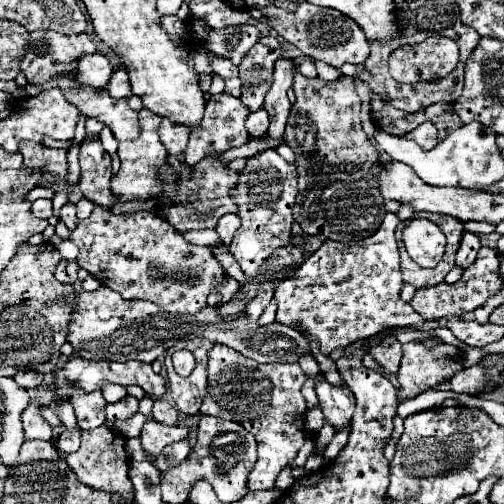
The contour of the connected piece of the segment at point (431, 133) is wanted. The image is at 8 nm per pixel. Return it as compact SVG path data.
M424 122L418 126L418 130L412 130L410 134L406 134L406 138L418 142L422 146L422 150L432 150L438 140L436 140L436 126L432 122Z

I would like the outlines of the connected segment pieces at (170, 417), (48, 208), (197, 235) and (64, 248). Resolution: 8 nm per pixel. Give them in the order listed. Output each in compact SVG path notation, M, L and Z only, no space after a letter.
M158 398L154 400L154 420L160 424L178 424L178 410L170 402Z
M36 200L36 202L32 202L32 214L36 218L48 220L52 216L52 200Z
M192 230L184 232L184 238L192 244L204 244L204 246L222 246L224 242L218 238L216 230Z
M64 240L64 242L58 246L58 252L62 254L64 260L76 260L76 256L78 256L78 248L76 248L74 242L70 242L70 240Z

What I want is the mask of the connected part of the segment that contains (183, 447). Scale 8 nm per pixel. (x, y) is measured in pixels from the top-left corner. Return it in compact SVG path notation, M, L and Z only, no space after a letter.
M180 440L174 444L168 444L162 454L156 458L156 468L158 470L170 470L174 466L178 466L186 456L190 454L190 442L188 440Z

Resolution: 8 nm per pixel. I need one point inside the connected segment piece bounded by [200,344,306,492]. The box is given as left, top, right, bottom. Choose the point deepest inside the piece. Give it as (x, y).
(265, 398)

